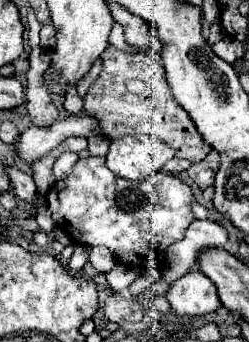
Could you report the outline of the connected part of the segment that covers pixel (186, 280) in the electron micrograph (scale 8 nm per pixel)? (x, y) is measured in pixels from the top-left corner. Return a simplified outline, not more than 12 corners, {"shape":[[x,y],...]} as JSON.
{"shape":[[199,269],[171,281],[165,297],[177,315],[221,307]]}

